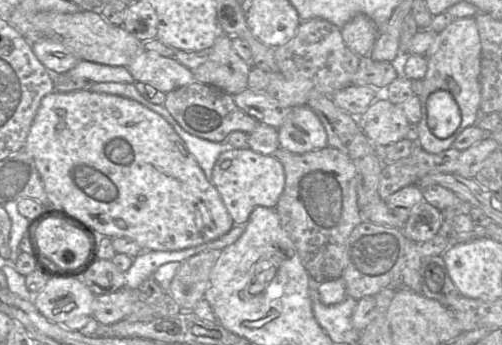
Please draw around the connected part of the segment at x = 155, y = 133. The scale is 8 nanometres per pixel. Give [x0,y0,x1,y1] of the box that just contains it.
[24,90,235,251]

